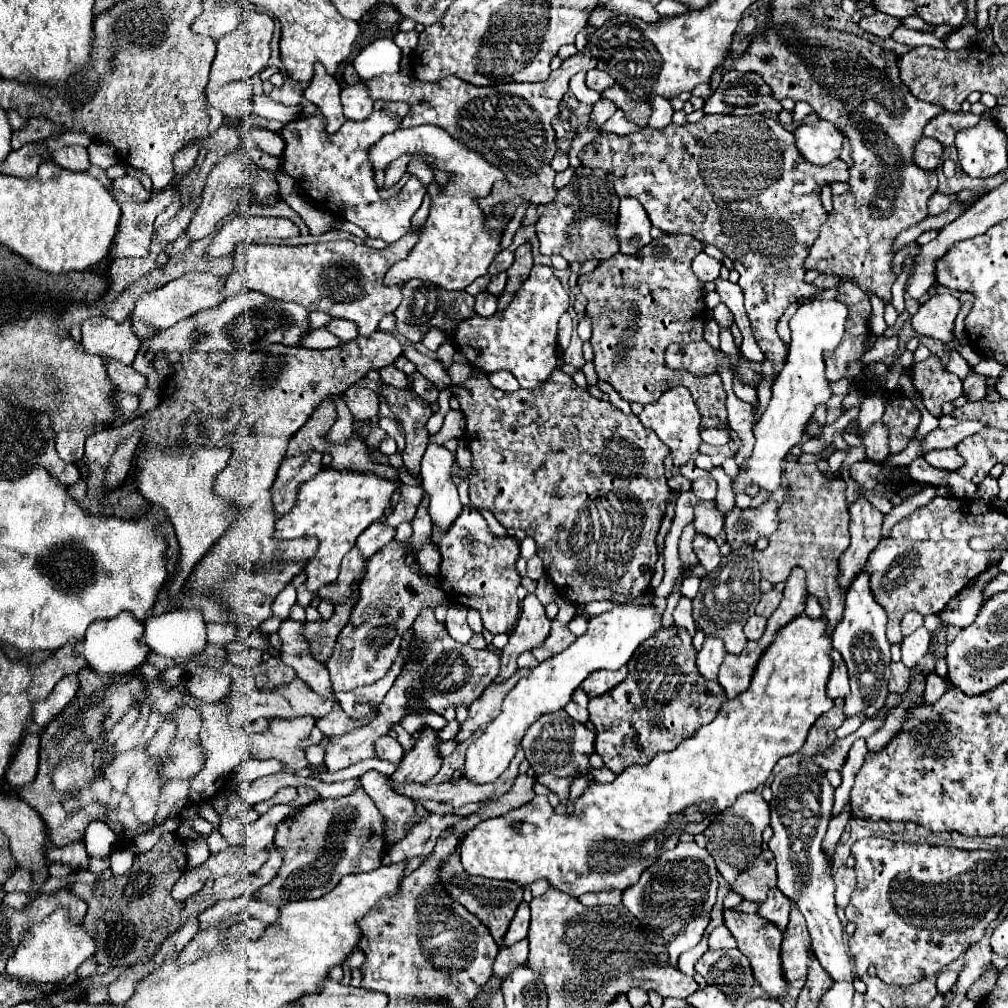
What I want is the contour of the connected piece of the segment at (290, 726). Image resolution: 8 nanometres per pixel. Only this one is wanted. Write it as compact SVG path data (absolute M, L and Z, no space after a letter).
M312 717L302 719L272 719L272 725L266 733L260 735L260 759L278 759L286 767L284 773L296 773L304 769L306 757L304 751L298 751L298 743L310 735L314 729Z

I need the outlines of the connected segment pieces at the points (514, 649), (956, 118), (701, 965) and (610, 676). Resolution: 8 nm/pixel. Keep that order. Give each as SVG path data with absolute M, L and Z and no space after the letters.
M526 595L522 601L522 611L516 627L510 633L508 645L502 649L502 667L496 681L506 681L518 669L516 659L518 655L540 647L550 631L550 621L544 615L544 605L538 601L536 595Z
M940 113L924 127L924 137L932 137L942 145L954 145L958 131L968 129L980 121L980 115L974 113Z
M738 949L706 951L696 963L696 971L708 985L722 985L720 989L732 999L744 997L754 985L750 963Z
M618 669L618 671L596 671L592 673L584 685L580 685L580 689L584 689L584 693L592 699L592 697L600 697L606 691L614 689L618 683L622 683L628 675L628 669Z

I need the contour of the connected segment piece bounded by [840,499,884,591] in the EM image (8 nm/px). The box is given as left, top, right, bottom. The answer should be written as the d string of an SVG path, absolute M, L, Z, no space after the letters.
M860 499L850 505L850 547L844 551L844 557L840 557L840 571L844 571L844 579L840 577L840 585L844 585L844 591L848 585L852 585L852 577L864 569L864 563L868 555L876 549L880 543L880 527L882 527L884 515L874 509L866 499Z

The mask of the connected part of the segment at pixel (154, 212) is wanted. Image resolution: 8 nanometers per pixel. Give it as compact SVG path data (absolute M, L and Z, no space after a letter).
M174 187L154 193L144 203L128 203L122 209L122 219L118 225L118 235L110 257L146 257L150 253L150 237L154 219L176 199L178 191Z

